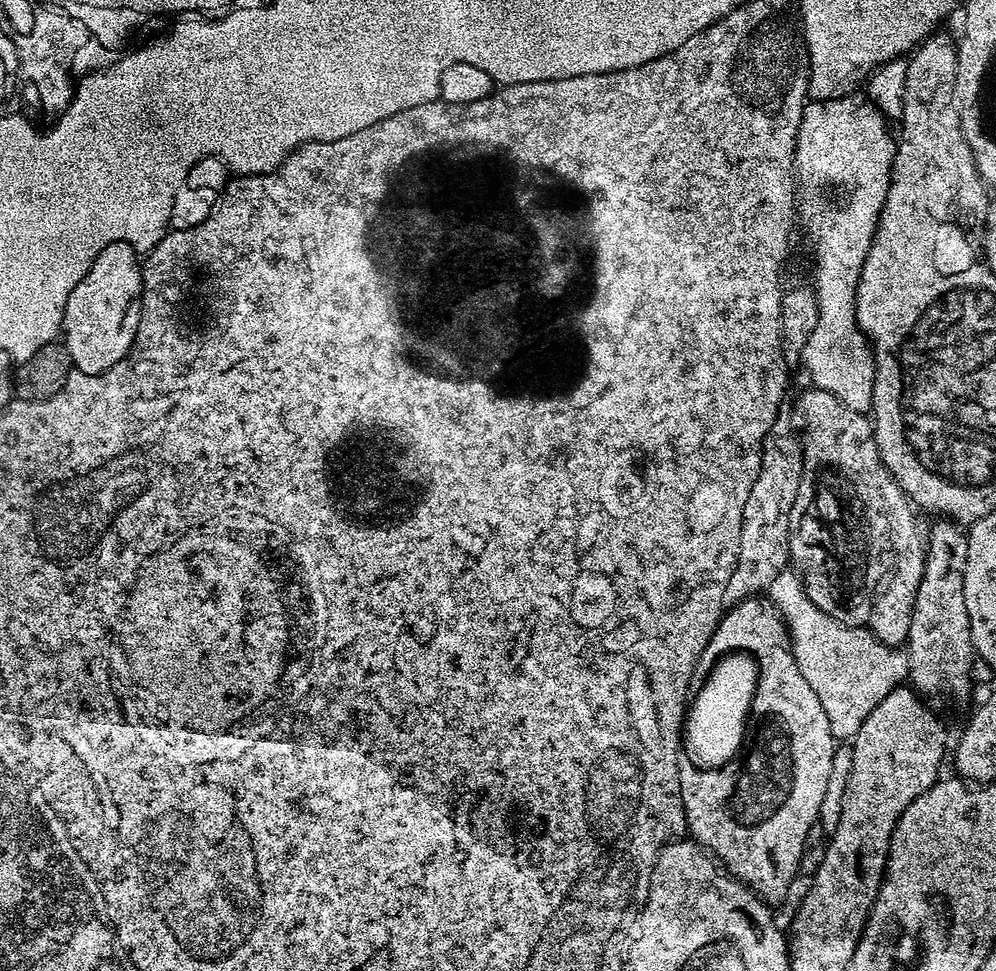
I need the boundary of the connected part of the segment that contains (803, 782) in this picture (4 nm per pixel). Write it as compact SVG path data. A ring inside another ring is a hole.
M749 598L733 603L725 611L724 615L716 621L714 634L708 637L708 644L704 647L703 655L711 658L721 658L729 653L747 653L756 660L759 668L759 680L756 686L756 693L752 700L751 713L747 721L747 733L745 735L740 751L728 764L722 765L718 769L698 769L695 768L687 759L681 759L678 767L680 770L679 790L682 794L682 806L684 807L684 823L691 839L695 840L701 848L710 850L717 861L736 879L747 884L765 904L777 906L788 896L788 891L792 888L792 879L796 876L796 871L800 868L800 859L803 858L804 852L808 848L807 834L810 826L821 819L820 807L824 804L824 799L828 796L828 783L832 780L832 763L836 760L836 747L838 741L830 730L830 718L826 718L826 710L822 710L822 702L818 702L818 694L810 690L810 682L802 678L802 670L798 668L798 662L794 658L790 647L790 637L788 628L784 625L784 619L776 611L776 605L767 598Z

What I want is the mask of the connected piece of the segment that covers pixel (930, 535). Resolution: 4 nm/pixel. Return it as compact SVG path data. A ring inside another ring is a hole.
M942 518L926 532L926 562L922 586L914 602L906 641L908 680L921 697L945 696L964 700L972 688L972 667L978 664L966 614L964 571L968 561L968 533L961 525Z

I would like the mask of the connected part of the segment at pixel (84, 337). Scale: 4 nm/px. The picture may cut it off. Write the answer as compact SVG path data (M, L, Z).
M111 244L96 259L87 280L77 288L66 320L66 347L77 373L103 376L129 359L128 351L140 328L139 300L144 288L144 272L136 256L137 249L130 244Z

